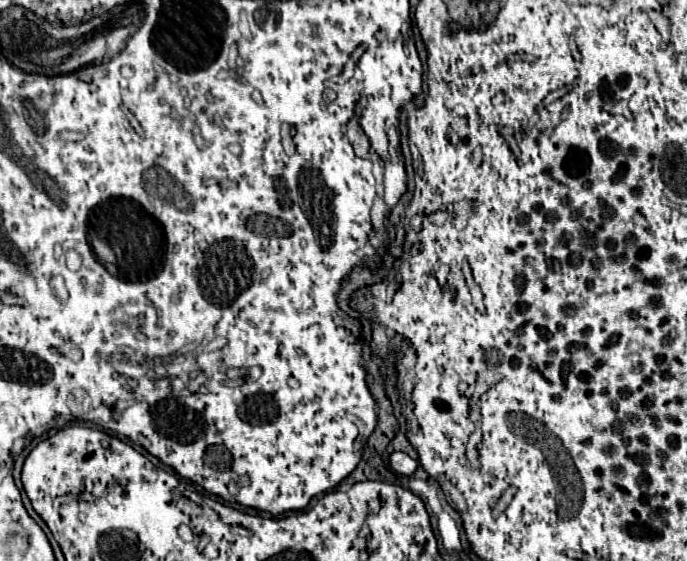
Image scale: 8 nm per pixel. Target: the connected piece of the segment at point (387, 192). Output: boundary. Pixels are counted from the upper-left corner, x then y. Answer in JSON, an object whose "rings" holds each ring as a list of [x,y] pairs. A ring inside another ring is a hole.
{"rings":[[[386,162],[386,174],[384,174],[384,202],[386,206],[394,206],[400,196],[406,190],[406,174],[404,168],[400,168],[398,164],[390,164]]]}

